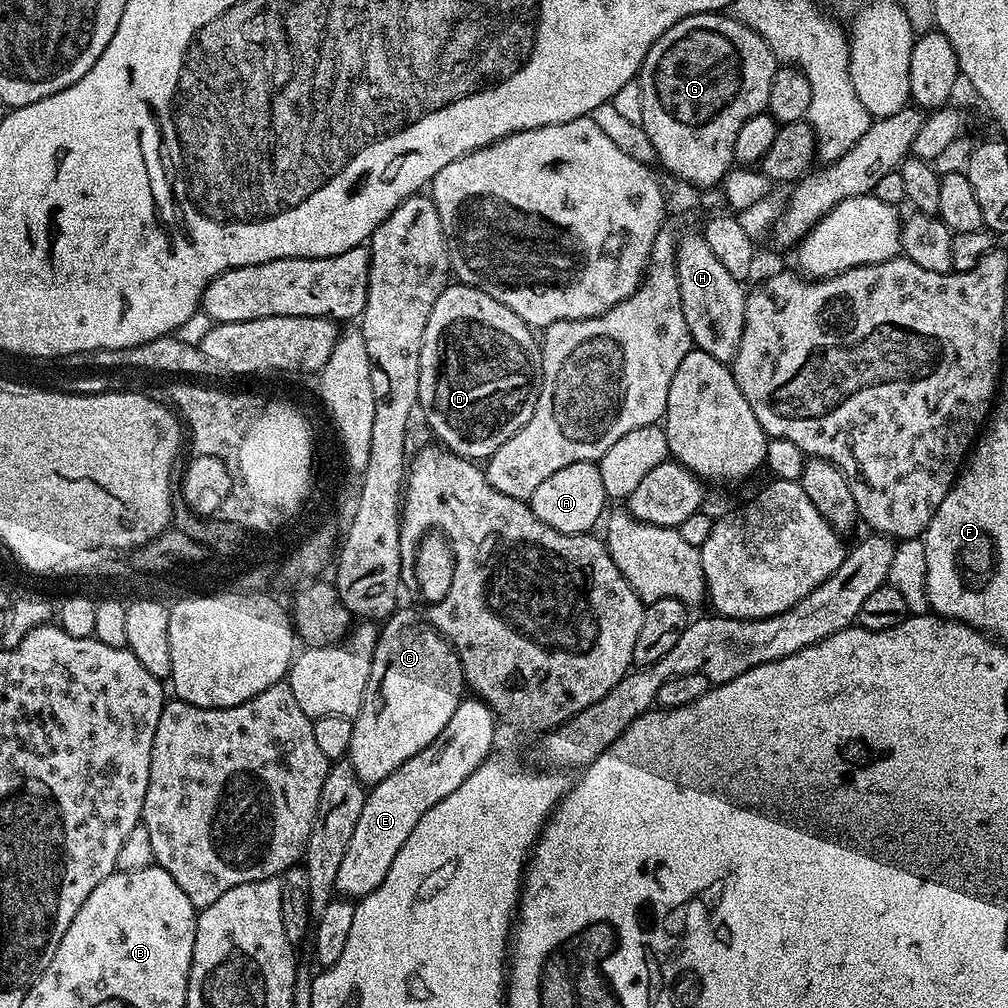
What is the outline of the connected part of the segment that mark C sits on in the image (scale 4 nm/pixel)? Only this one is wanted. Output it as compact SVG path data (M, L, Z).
M404 606L395 610L387 620L383 621L377 633L374 661L371 662L370 679L366 686L366 693L363 694L362 709L359 710L359 713L352 720L354 731L351 734L350 750L348 751L347 759L349 764L352 765L352 769L355 770L355 774L360 782L366 786L377 784L382 778L386 778L392 774L398 766L402 766L407 758L412 758L414 754L418 754L418 751L425 749L442 732L443 727L450 722L450 717L463 700L465 692L466 685L461 660L458 658L451 644L429 624L427 617L422 612L419 613L414 608L404 608Z

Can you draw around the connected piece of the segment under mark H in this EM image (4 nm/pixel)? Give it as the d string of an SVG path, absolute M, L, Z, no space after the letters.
M699 233L682 236L677 243L676 273L682 297L683 317L692 343L699 350L724 363L731 363L741 344L745 326L747 291L743 283L727 272Z

